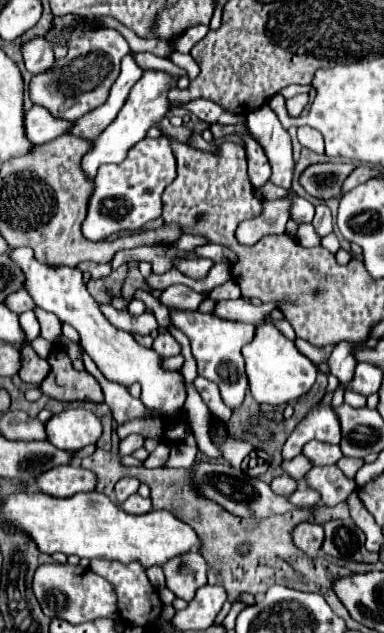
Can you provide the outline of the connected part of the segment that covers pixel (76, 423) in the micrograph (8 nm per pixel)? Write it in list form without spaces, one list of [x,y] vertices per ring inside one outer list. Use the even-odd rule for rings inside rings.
[[[66,409],[52,415],[44,427],[48,429],[48,441],[58,449],[78,451],[98,441],[102,425],[96,415],[84,409]]]

